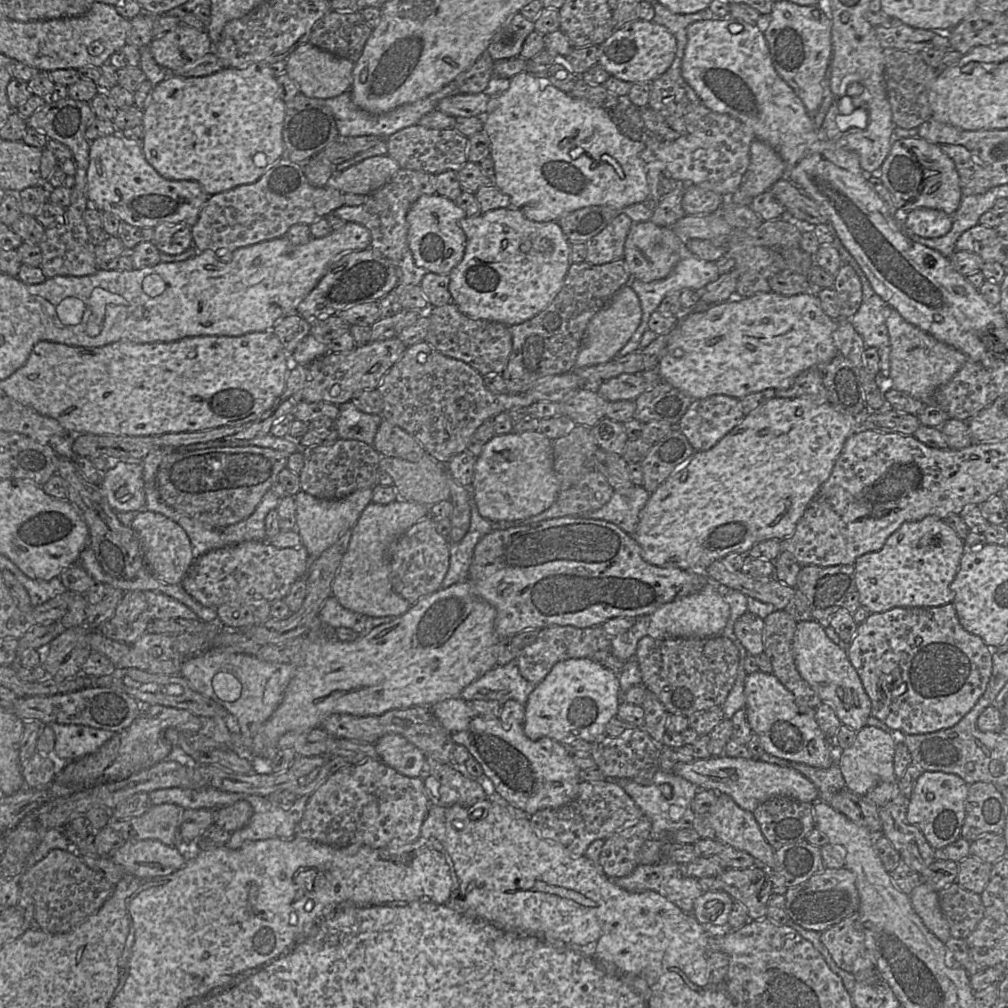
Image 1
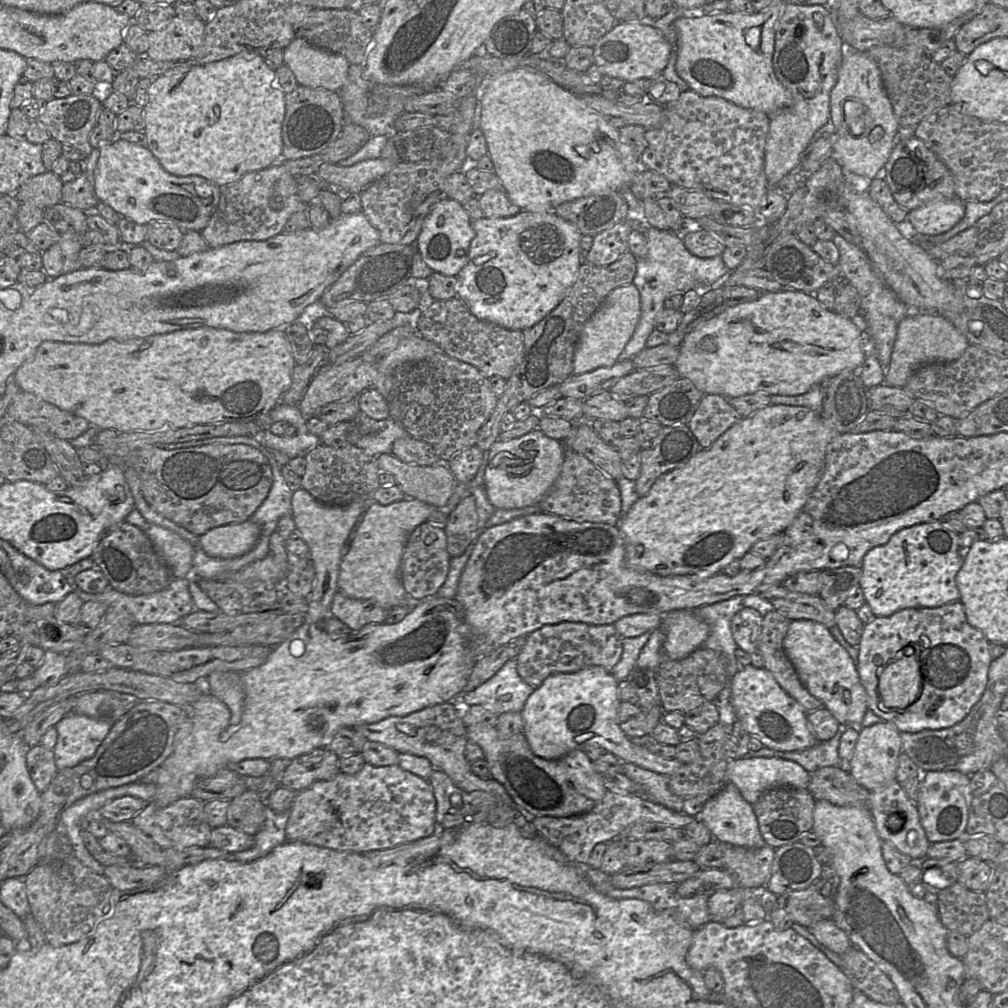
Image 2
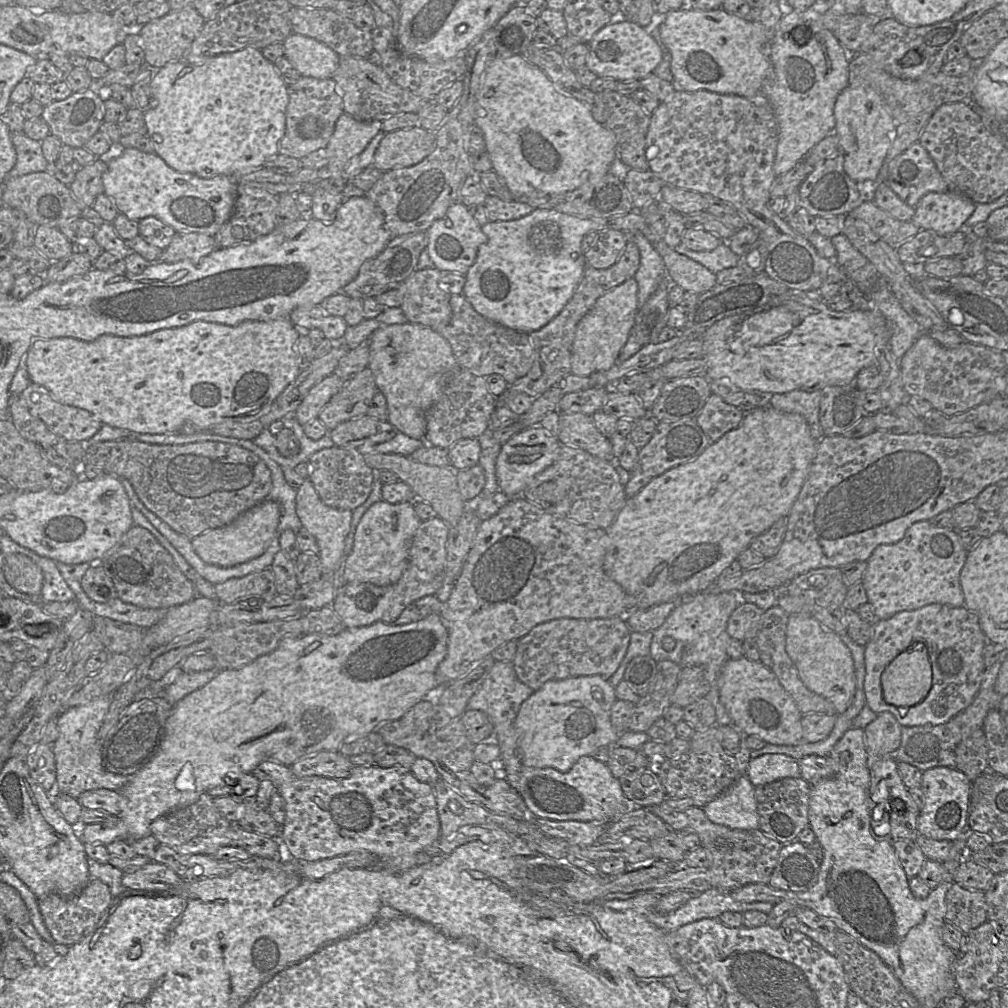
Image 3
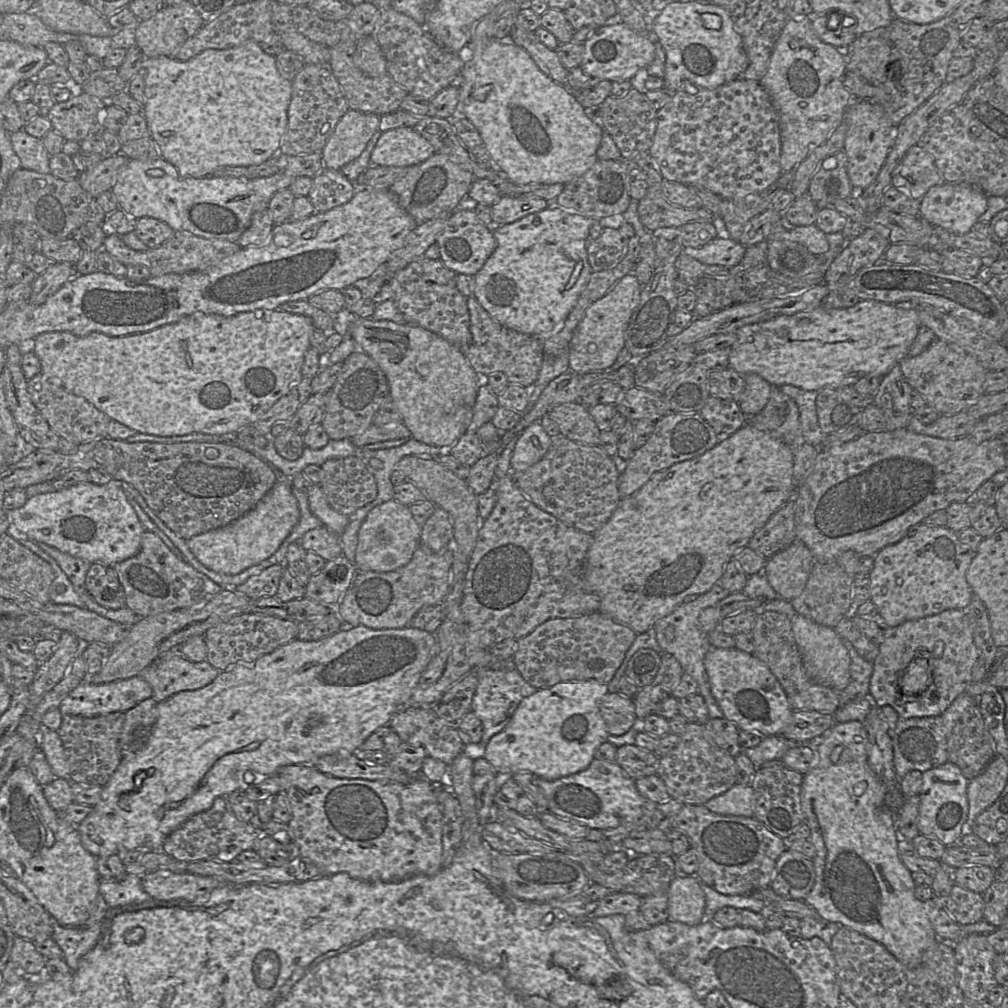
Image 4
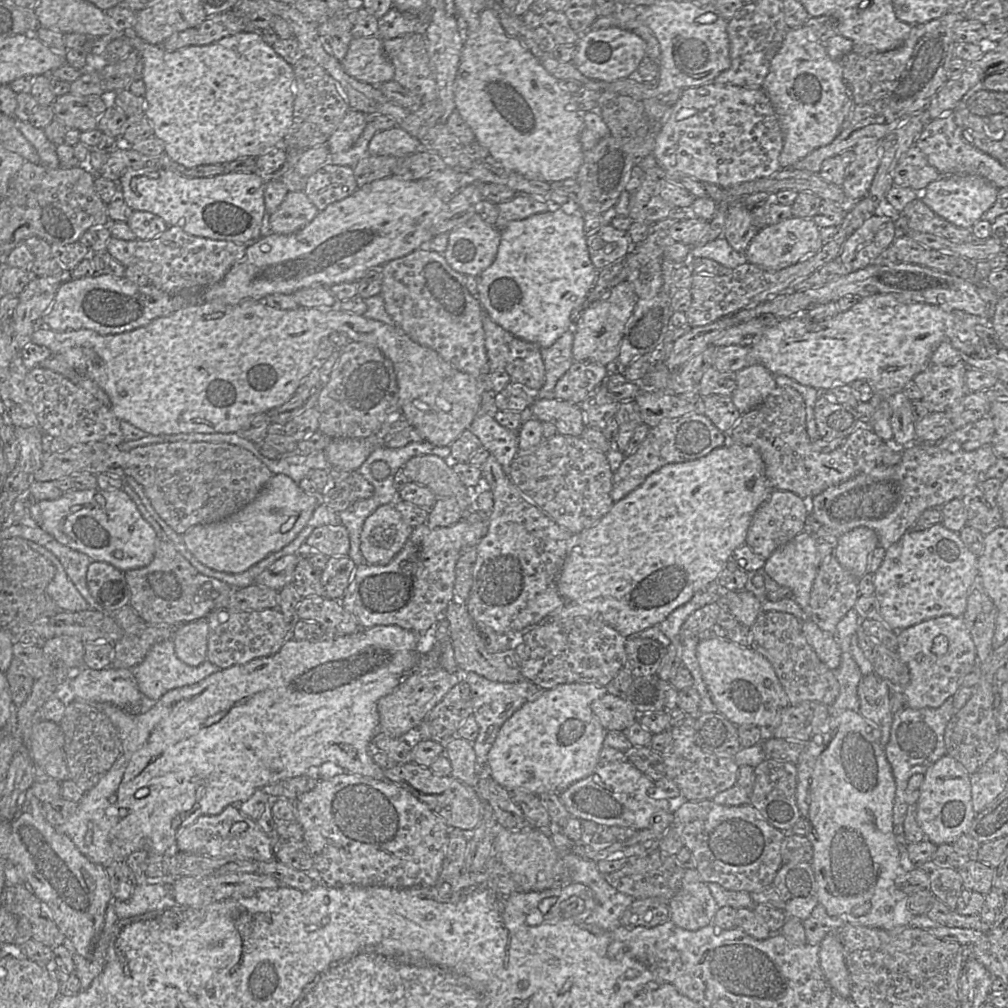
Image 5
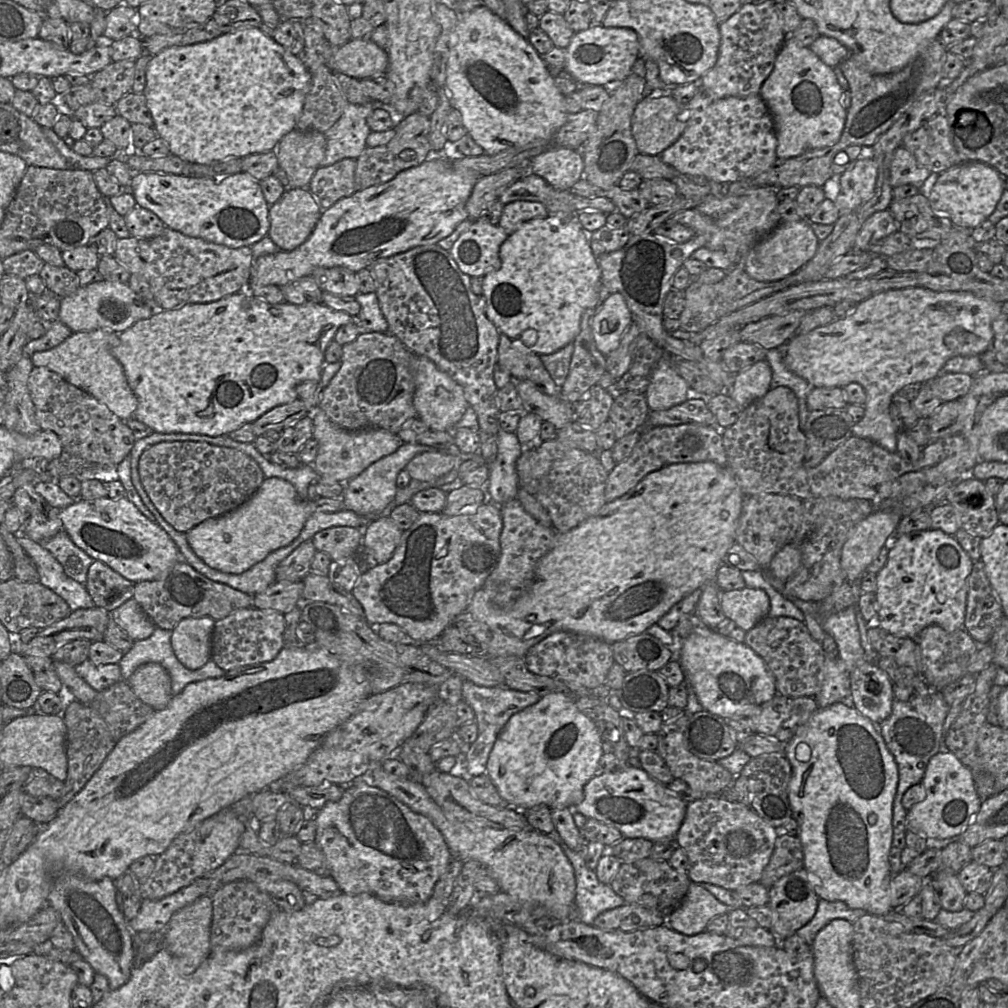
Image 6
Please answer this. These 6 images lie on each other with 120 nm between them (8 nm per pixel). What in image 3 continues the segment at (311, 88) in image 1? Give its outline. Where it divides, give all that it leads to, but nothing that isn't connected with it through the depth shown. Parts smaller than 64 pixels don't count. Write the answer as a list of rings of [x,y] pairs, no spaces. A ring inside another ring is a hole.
[[[291,33],[283,42],[284,56],[302,76],[317,79],[333,78],[340,56],[324,43]]]

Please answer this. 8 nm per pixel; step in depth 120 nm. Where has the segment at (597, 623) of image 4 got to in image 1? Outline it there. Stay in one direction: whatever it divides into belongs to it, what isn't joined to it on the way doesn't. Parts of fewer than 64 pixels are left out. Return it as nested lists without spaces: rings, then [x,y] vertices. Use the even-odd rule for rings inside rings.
[[[555,625],[542,628],[536,640],[523,647],[516,658],[520,674],[526,680],[539,684],[552,667],[560,661],[573,658],[589,658],[593,660],[593,655],[596,655],[597,651],[613,652],[611,640],[612,638],[606,634],[601,625],[587,628]]]

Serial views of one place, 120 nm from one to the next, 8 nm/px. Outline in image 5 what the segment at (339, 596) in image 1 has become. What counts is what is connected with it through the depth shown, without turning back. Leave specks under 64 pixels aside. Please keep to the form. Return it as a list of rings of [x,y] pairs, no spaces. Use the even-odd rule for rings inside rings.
[[[394,503],[379,506],[364,522],[361,552],[366,564],[386,565],[403,548],[413,531]]]

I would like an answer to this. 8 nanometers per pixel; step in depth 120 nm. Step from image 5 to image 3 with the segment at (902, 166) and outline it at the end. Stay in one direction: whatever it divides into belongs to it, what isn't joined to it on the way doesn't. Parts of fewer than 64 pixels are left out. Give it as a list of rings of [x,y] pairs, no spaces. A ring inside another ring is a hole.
[[[919,141],[890,162],[887,184],[911,207],[916,207],[929,192],[949,190],[935,162]]]

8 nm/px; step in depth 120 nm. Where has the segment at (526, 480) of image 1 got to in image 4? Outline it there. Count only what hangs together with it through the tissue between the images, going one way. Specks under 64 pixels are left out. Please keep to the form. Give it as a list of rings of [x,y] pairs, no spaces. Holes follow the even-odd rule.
[[[539,421],[528,426],[518,438],[512,457],[511,472],[520,472],[537,463],[547,453],[552,438]]]

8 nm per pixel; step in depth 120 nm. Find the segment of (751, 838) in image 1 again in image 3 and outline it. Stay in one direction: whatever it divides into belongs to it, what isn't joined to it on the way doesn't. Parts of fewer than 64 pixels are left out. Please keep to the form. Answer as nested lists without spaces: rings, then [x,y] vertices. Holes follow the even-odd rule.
[[[739,776],[726,791],[702,809],[715,824],[738,830],[759,829],[755,787],[747,776]]]

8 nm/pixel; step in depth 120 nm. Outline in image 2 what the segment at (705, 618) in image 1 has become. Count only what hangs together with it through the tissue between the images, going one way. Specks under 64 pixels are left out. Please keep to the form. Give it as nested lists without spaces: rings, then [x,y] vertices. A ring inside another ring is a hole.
[[[691,609],[662,613],[660,628],[665,634],[664,656],[672,660],[687,657],[703,645],[710,633],[709,625]]]

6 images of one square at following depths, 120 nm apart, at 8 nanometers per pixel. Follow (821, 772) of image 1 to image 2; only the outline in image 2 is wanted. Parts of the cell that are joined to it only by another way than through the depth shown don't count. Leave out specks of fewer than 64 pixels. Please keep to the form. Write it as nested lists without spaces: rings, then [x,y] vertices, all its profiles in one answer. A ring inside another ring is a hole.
[[[842,726],[831,739],[818,742],[811,748],[805,750],[778,751],[764,746],[758,751],[750,750],[750,757],[778,757],[790,760],[800,764],[809,773],[827,766],[834,766],[841,769],[842,760],[839,757],[838,749],[840,738],[845,727]]]

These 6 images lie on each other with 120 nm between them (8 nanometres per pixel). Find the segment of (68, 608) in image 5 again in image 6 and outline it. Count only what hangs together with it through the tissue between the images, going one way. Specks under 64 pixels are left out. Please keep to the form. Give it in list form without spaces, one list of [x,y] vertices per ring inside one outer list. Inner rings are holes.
[[[23,534],[14,535],[35,564],[40,576],[39,582],[59,595],[71,611],[96,607],[85,586],[67,576],[62,565],[48,550]]]

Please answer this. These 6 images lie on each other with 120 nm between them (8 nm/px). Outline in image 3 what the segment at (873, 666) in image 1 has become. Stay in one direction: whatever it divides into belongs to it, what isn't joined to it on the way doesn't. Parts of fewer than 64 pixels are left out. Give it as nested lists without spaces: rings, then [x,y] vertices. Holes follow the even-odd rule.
[[[934,603],[917,610],[898,612],[888,619],[876,620],[873,624],[873,635],[864,647],[865,703],[876,714],[890,712],[902,727],[944,724],[968,707],[976,696],[982,681],[983,673],[986,669],[983,661],[983,649],[985,646],[986,637],[979,624],[978,616],[963,606],[954,607]],[[917,642],[924,643],[927,648],[932,668],[931,689],[927,696],[914,706],[896,707],[890,705],[883,699],[880,680],[881,674],[895,657]]]

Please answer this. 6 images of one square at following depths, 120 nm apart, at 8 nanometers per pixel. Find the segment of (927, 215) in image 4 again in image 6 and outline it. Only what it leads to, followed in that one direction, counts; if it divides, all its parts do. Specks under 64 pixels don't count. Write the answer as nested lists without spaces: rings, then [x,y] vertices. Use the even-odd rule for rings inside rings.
[[[963,162],[940,173],[927,198],[933,211],[948,217],[953,226],[973,229],[995,210],[1005,190],[1004,179],[996,169],[988,164]]]

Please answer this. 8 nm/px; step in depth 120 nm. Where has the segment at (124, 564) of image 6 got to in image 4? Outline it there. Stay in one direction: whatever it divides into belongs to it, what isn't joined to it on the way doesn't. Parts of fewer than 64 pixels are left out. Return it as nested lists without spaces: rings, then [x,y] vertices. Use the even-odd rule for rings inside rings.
[[[111,480],[106,484],[91,481],[67,486],[49,493],[41,493],[27,498],[22,507],[6,512],[10,526],[23,533],[33,542],[43,542],[74,557],[115,565],[135,556],[141,549],[141,537],[146,530],[135,510],[127,500],[121,481]]]

